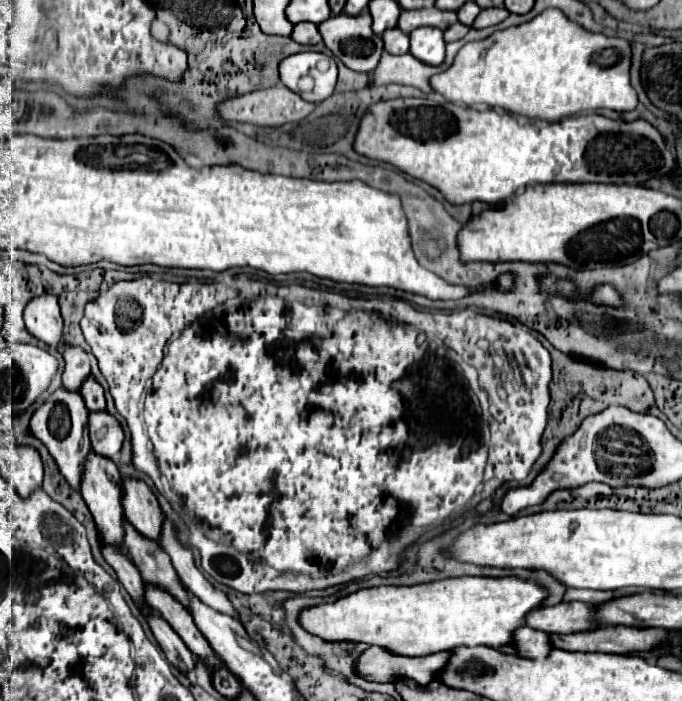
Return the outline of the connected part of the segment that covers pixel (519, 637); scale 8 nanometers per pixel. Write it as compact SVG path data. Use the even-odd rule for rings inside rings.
M522 627L522 629L514 631L512 647L516 649L516 655L532 659L532 657L546 657L546 653L552 645L548 641L548 633L534 631L530 627Z

